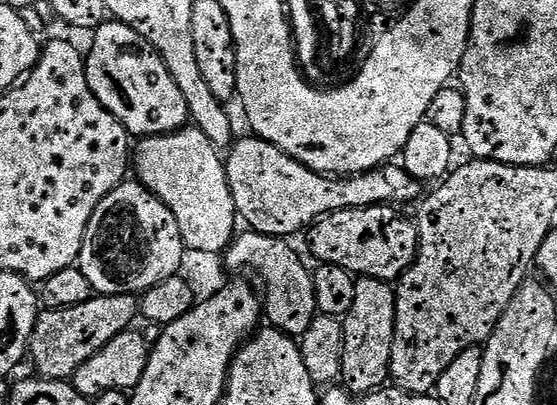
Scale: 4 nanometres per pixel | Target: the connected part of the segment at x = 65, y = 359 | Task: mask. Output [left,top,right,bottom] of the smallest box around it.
[29,294,135,379]

